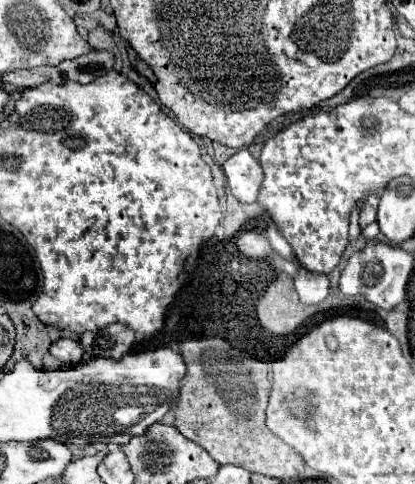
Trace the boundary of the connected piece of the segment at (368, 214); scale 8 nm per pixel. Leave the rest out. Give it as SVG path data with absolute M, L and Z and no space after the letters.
M369 195L369 199L365 201L361 215L359 215L359 225L361 229L365 229L369 223L373 223L377 219L377 205L379 205L379 195Z

